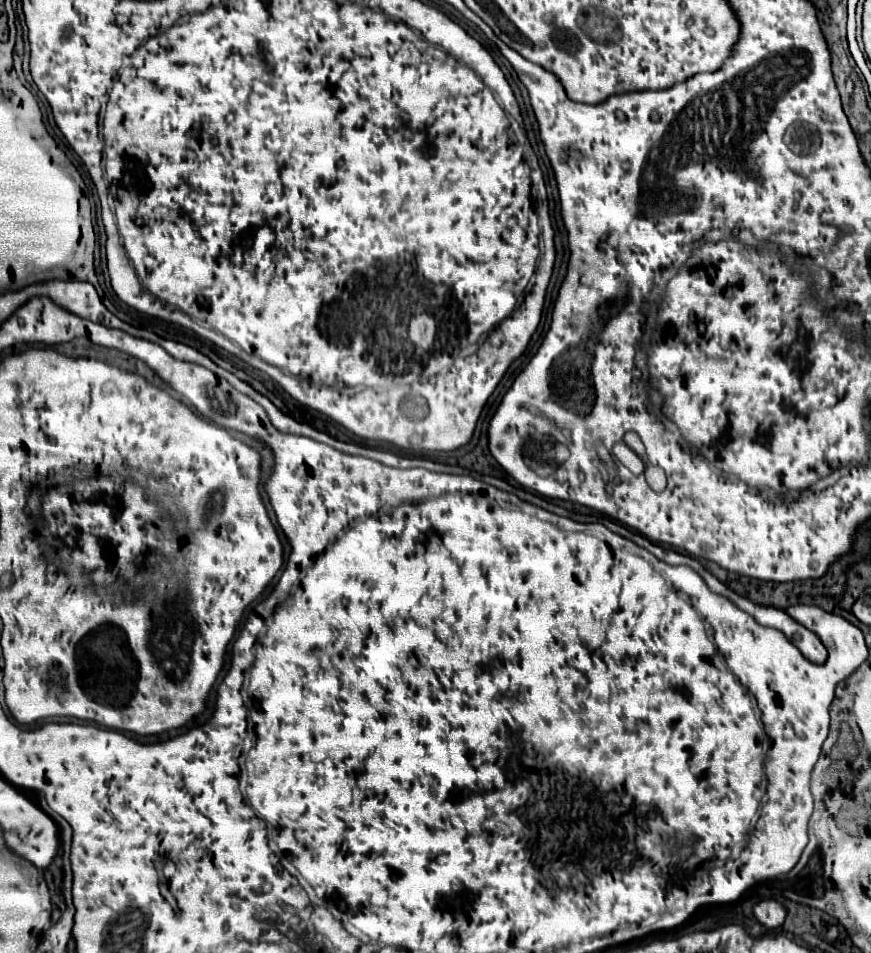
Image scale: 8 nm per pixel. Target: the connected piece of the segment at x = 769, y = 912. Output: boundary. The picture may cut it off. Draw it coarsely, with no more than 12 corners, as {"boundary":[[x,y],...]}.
{"boundary":[[761,900],[755,918],[777,928],[785,920],[785,906],[777,900]]}

